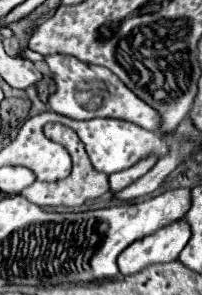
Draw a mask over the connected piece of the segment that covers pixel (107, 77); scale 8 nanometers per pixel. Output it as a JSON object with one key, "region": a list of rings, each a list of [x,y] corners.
{"region":[[[46,56],[48,68],[54,72],[56,92],[50,96],[50,108],[62,116],[68,116],[72,120],[90,120],[90,118],[118,118],[126,122],[134,122],[146,130],[152,130],[164,138],[174,138],[168,134],[162,134],[162,120],[158,112],[142,102],[132,90],[128,90],[112,72],[108,72],[102,66],[84,64],[80,60],[74,60],[72,56]]]}

